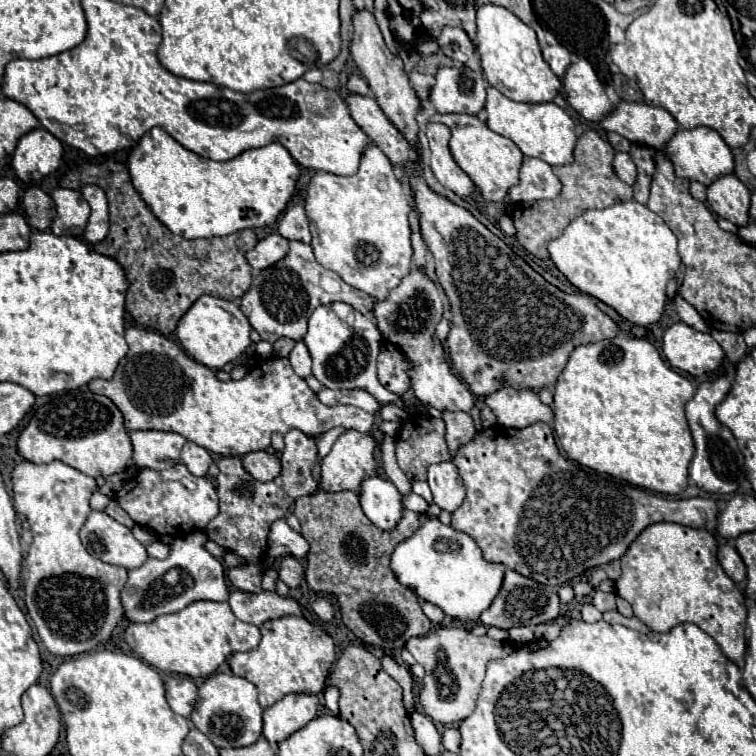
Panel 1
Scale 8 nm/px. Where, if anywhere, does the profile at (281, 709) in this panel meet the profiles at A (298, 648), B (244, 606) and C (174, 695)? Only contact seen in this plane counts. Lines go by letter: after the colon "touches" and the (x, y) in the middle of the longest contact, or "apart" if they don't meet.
A: touches (292, 693)
B: apart
C: apart

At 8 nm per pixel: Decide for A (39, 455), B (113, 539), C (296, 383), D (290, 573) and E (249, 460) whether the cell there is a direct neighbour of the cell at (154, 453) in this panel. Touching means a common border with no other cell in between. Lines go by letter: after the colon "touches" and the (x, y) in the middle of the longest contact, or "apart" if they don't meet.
A: touches (131, 445)
B: apart
C: touches (160, 430)
D: apart
E: apart

